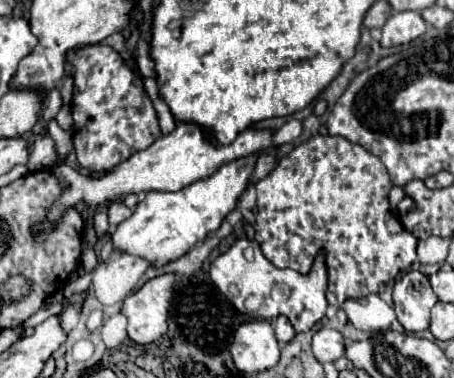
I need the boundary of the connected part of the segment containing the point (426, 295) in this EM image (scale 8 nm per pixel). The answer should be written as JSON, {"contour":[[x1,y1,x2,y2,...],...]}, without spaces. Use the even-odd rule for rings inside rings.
{"contour":[[409,271,395,283,393,303,399,323,413,333,429,329,429,311,437,303,429,279,419,271]]}

